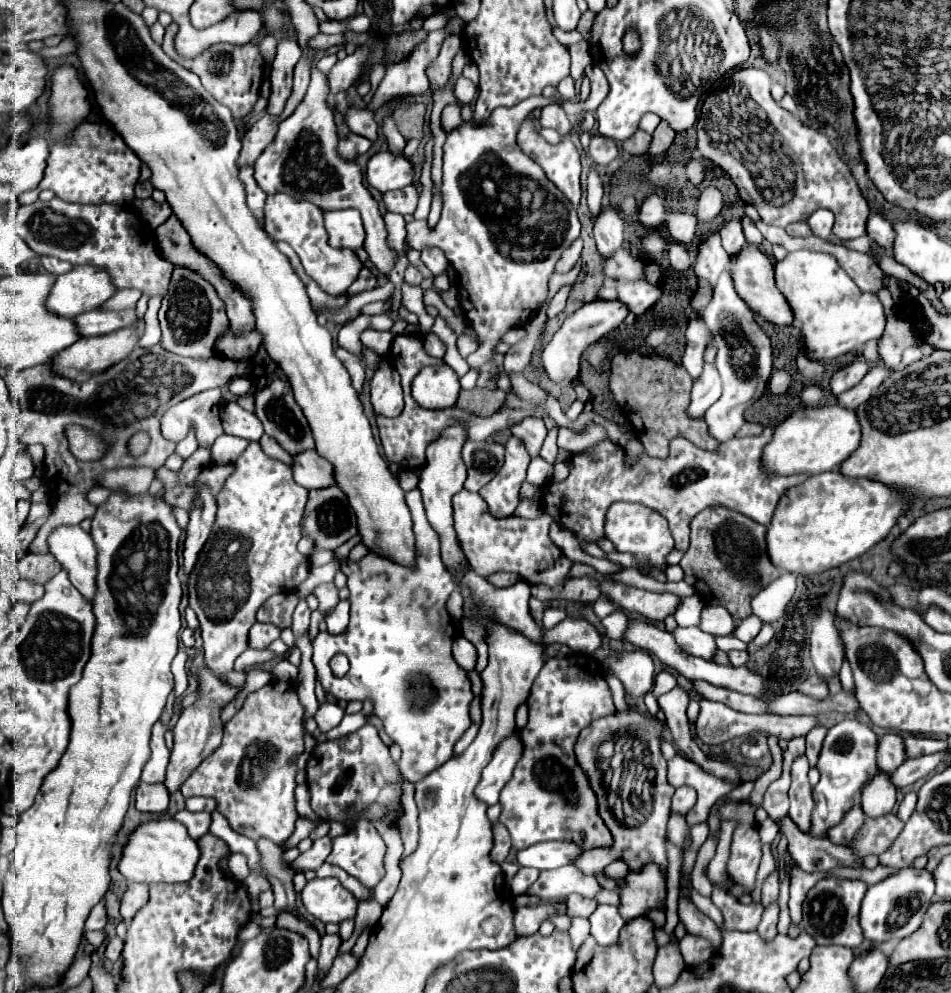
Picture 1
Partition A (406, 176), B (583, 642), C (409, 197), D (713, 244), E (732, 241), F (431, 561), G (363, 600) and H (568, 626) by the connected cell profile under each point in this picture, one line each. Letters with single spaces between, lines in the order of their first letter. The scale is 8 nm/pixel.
A
B H
C
D
E
F G

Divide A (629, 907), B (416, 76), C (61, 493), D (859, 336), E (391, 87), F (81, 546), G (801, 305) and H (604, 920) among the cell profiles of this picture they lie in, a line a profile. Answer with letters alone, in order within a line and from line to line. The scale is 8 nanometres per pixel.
A
B E
C
D G
F
H

